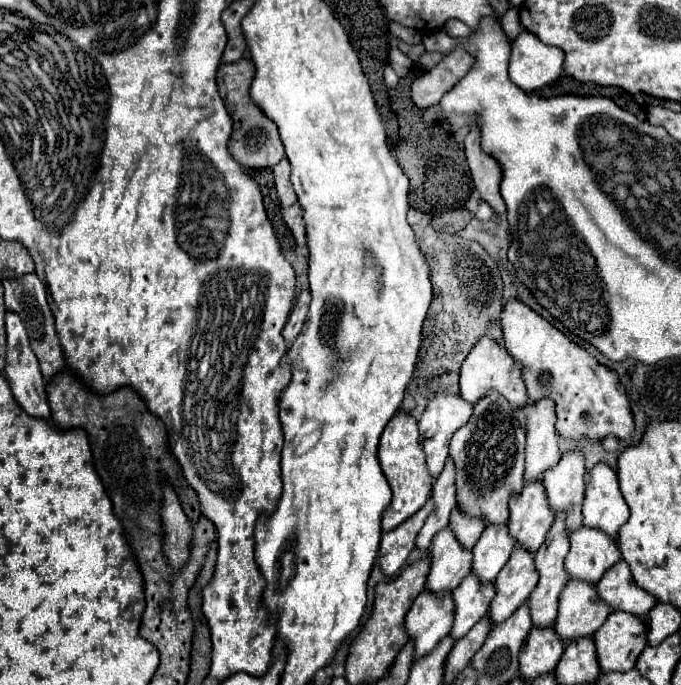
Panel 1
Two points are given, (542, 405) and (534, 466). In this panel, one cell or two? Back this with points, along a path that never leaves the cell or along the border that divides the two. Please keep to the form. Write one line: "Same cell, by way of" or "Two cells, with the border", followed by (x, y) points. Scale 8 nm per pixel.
Same cell, by way of (539, 436)

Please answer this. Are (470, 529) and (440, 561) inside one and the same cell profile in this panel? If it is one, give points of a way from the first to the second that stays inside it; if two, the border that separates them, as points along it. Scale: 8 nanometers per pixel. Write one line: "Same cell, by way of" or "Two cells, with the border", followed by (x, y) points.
Two cells, with the border (448, 527), (451, 529), (451, 532), (453, 532), (453, 534), (455, 535), (457, 542), (461, 544), (461, 546), (465, 548), (465, 550), (471, 550)

